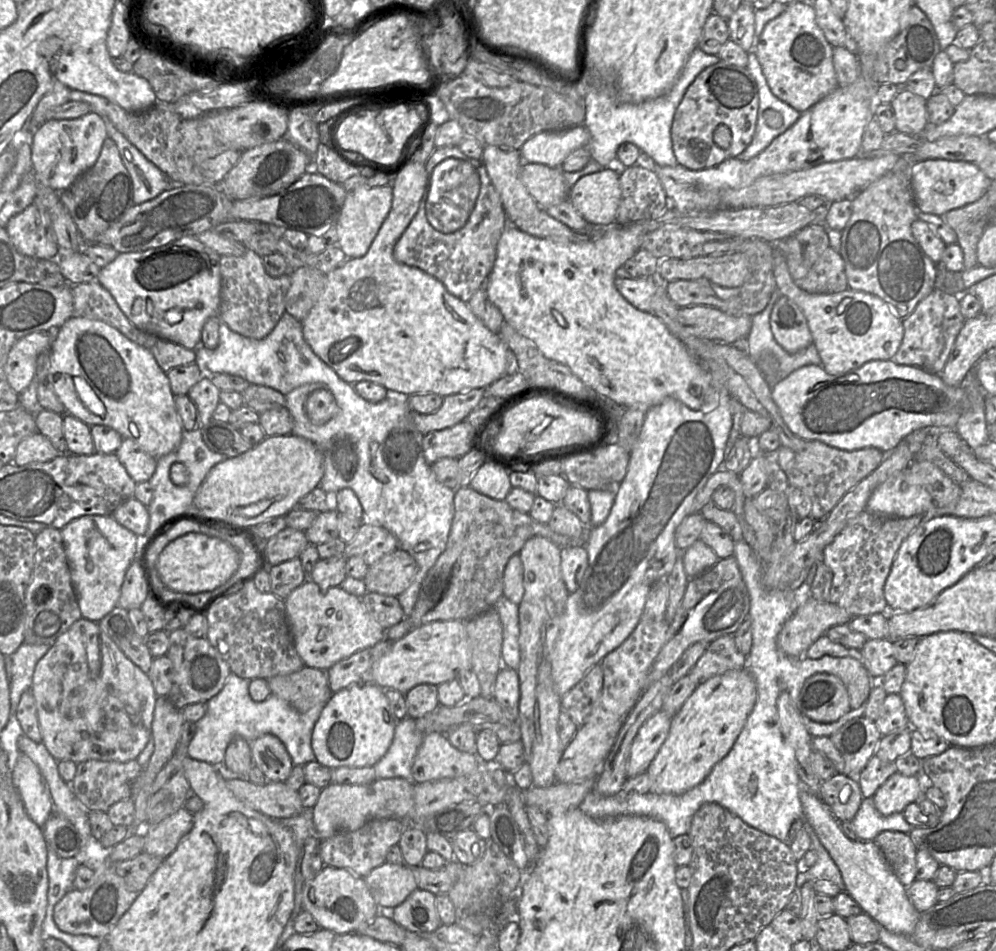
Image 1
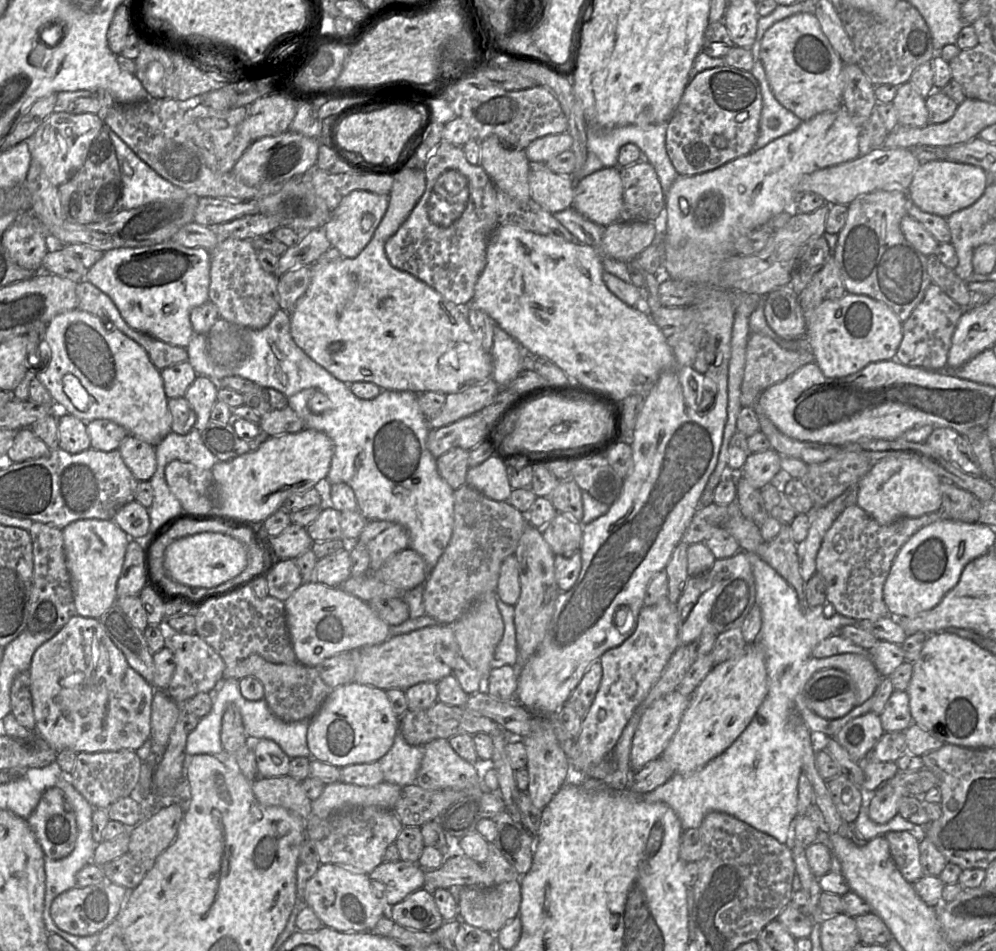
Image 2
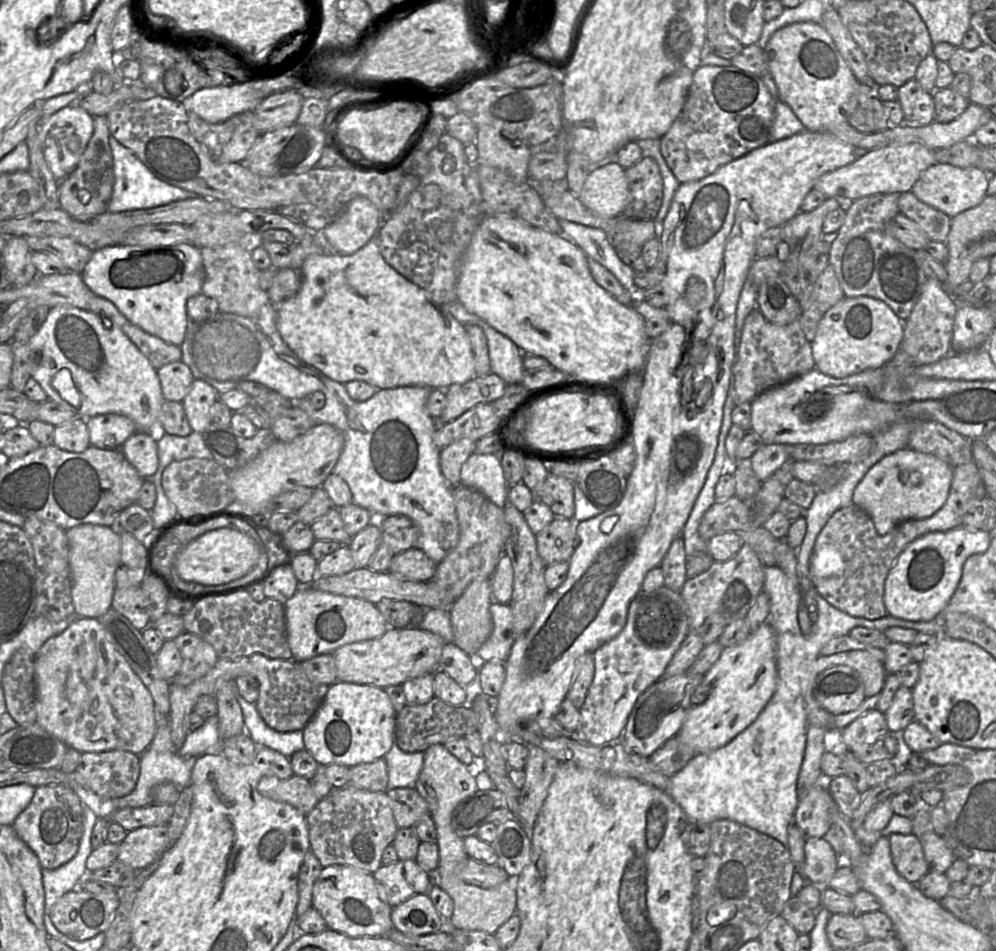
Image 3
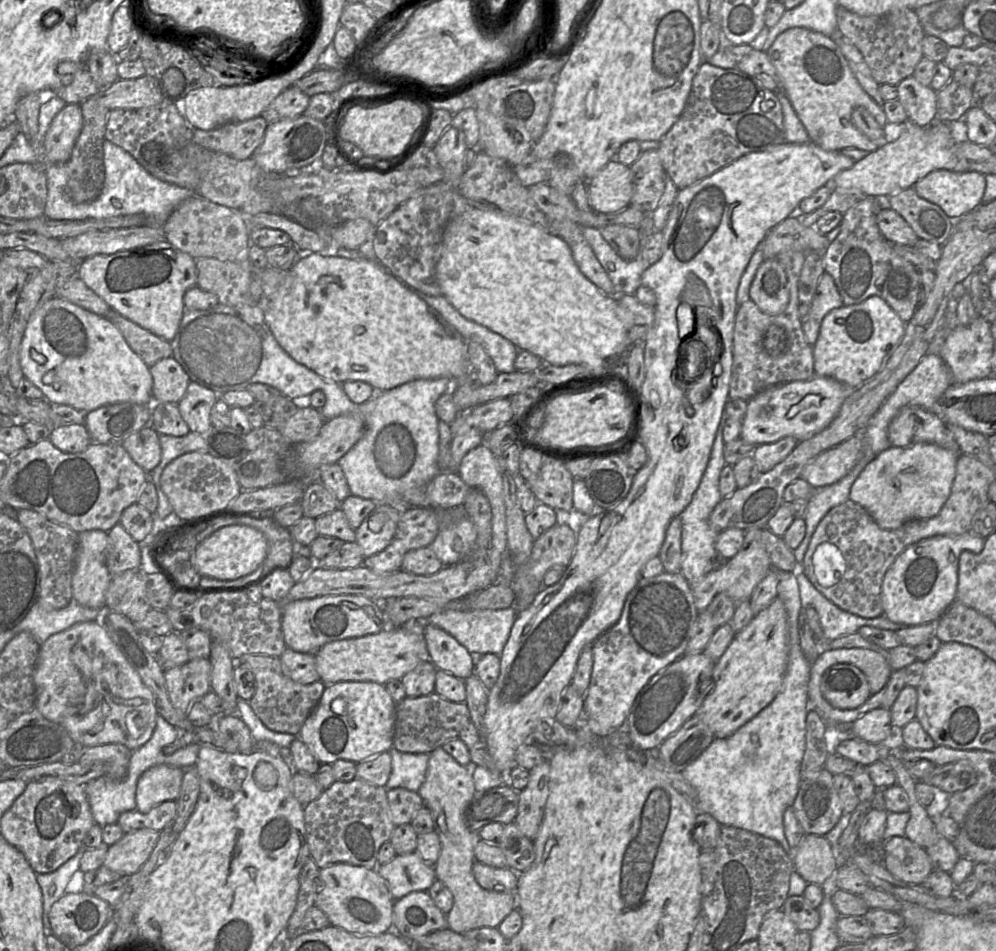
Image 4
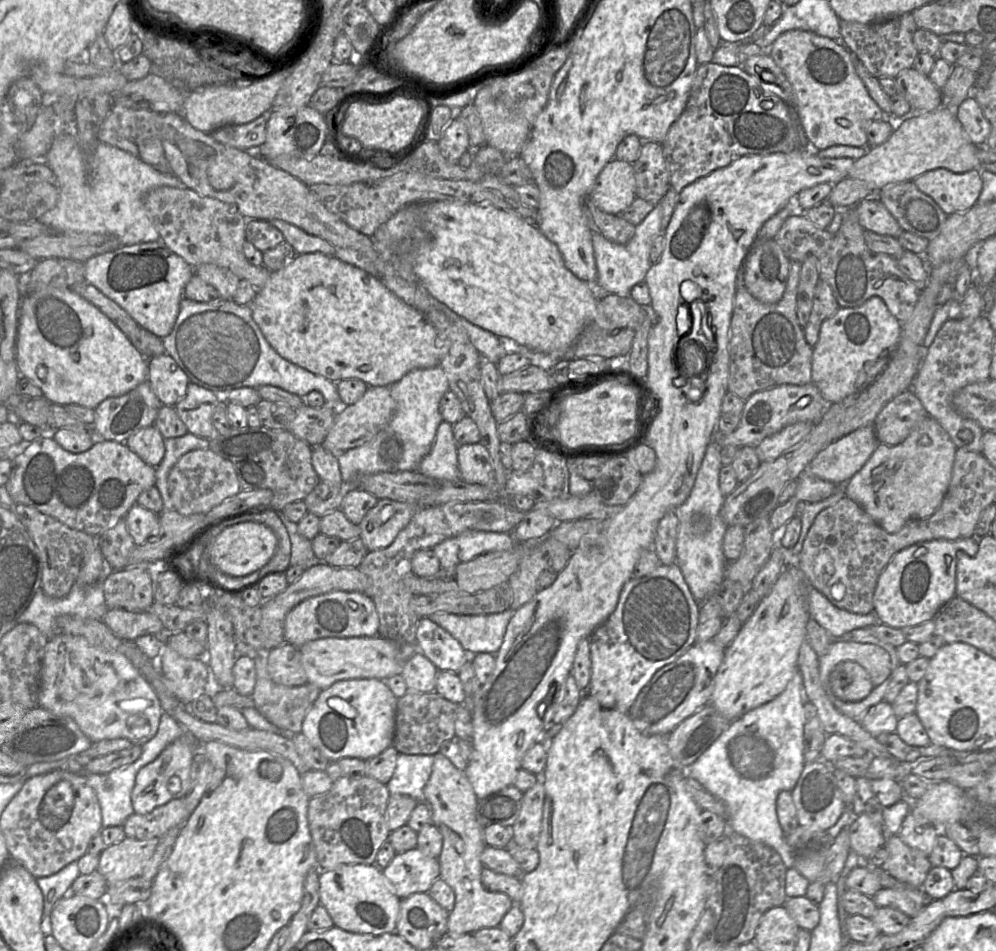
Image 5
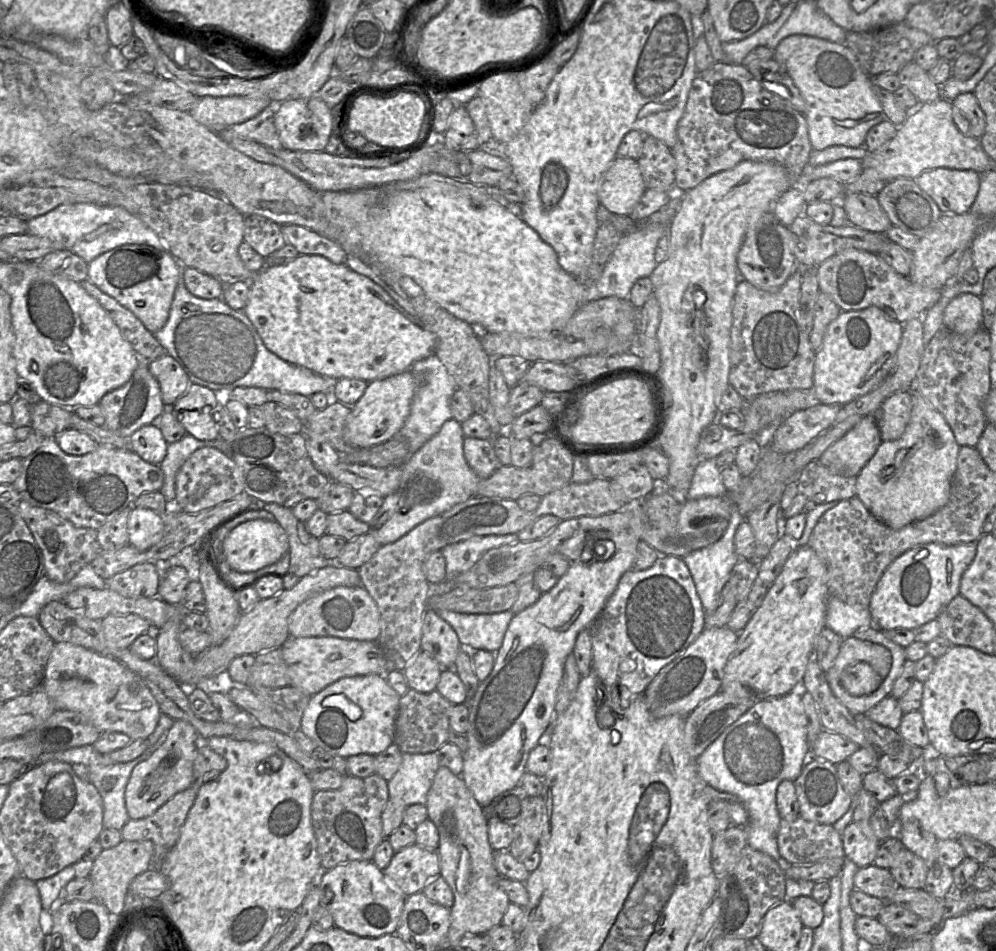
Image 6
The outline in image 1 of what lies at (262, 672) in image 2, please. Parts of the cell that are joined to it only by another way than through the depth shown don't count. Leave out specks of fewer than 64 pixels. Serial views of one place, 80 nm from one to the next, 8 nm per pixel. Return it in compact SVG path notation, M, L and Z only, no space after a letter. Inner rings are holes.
M304 666L287 675L266 679L271 695L287 702L299 713L306 713L317 704L324 704L332 695L325 670Z

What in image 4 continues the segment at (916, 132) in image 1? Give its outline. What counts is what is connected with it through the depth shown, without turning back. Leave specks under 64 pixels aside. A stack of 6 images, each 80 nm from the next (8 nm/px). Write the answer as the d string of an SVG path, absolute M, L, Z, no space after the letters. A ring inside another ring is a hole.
M909 76L897 85L898 100L904 107L908 121L926 127L936 120L937 92Z

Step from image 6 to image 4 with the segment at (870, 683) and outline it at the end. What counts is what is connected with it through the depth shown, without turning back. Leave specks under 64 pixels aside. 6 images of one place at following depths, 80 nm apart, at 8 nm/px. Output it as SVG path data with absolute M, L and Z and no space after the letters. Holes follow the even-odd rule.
M848 663L835 664L825 671L821 679L821 692L838 709L857 708L871 695L863 671Z

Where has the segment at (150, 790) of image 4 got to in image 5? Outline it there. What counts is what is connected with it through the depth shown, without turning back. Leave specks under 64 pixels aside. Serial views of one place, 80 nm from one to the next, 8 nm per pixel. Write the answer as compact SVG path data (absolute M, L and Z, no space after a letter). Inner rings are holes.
M184 733L180 738L169 744L153 762L138 771L131 792L134 813L148 814L170 800L186 796L190 789L190 770L195 752L194 741L196 740Z

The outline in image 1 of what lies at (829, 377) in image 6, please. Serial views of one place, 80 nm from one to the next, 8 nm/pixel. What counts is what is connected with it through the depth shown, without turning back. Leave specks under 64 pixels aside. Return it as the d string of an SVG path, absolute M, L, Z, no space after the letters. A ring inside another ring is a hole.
M775 247L775 260L774 260L774 276L776 279L777 291L779 291L782 296L787 297L790 300L792 300L794 303L796 303L798 305L798 307L801 309L801 311L803 312L804 316L806 317L806 319L808 321L808 326L809 326L809 329L810 329L810 332L811 332L812 338L813 338L812 344L814 344L816 346L817 351L818 351L821 361L822 361L822 367L828 374L844 375L844 374L849 373L852 370L855 370L855 369L863 366L865 363L872 361L872 360L893 359L893 357L895 356L897 350L899 349L899 347L902 343L902 340L904 337L904 326L903 326L903 320L894 312L892 307L887 302L885 302L883 299L881 299L880 297L878 297L874 294L871 294L868 292L863 292L863 291L856 291L856 290L850 289L849 287L846 290L844 290L842 292L838 292L838 293L810 294L810 293L806 292L805 290L803 290L802 288L799 288L798 286L795 285L794 280L789 272L785 256L784 256L783 252L781 252L781 251L776 252L776 247Z

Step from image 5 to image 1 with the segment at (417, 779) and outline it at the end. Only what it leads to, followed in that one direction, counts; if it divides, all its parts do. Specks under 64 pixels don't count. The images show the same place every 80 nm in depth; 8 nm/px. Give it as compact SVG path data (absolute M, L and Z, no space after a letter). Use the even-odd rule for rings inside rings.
M406 716L397 722L392 743L384 756L373 766L376 779L404 778L410 779L414 758L425 735L415 725L415 719Z

